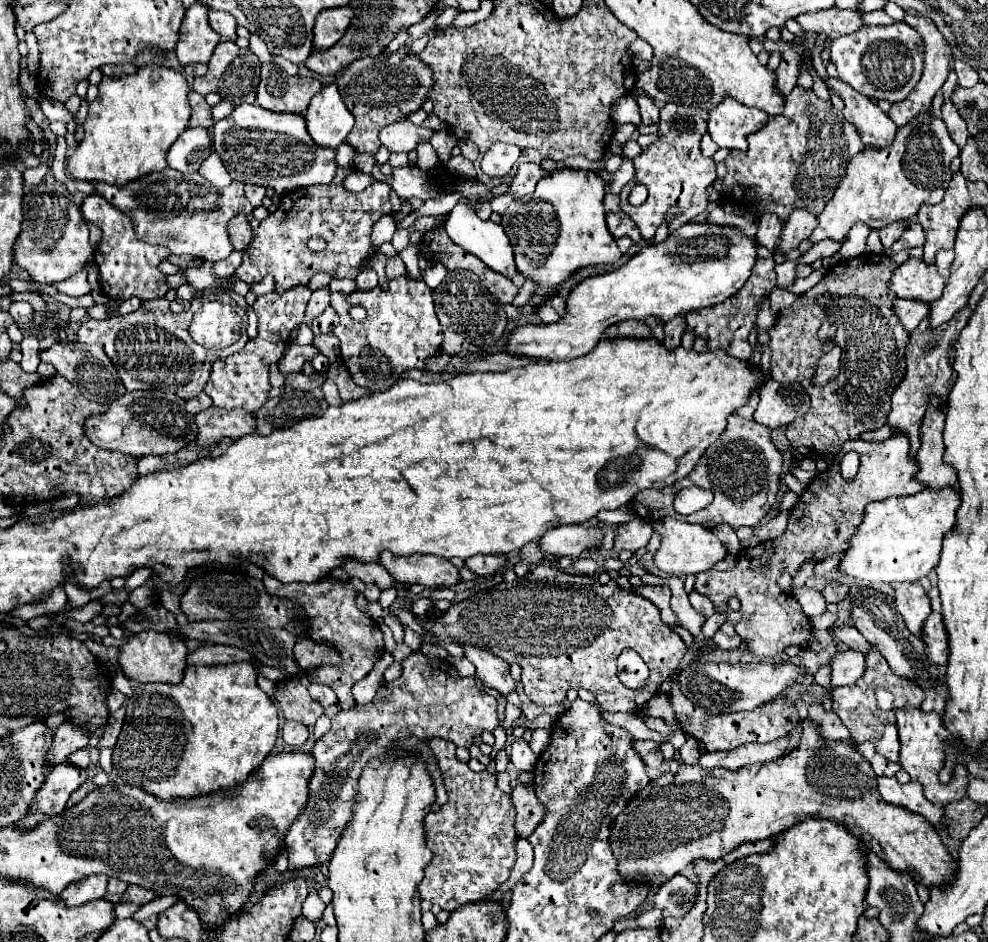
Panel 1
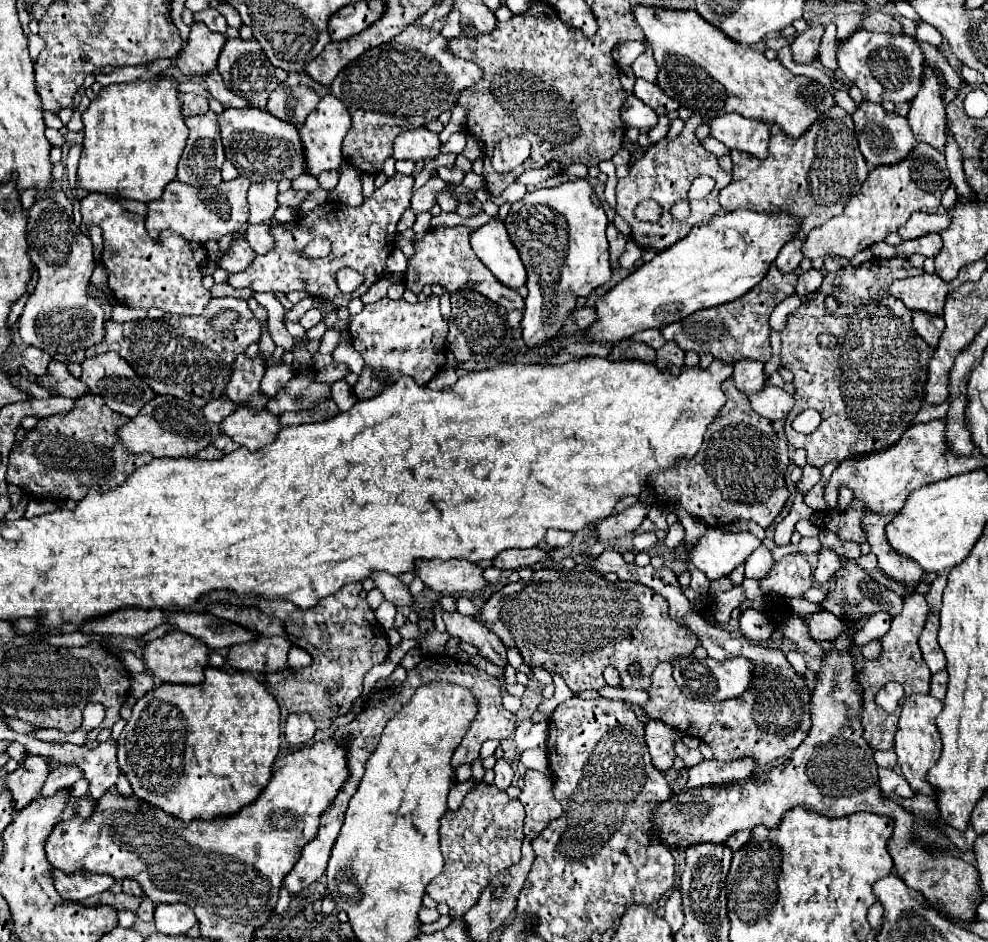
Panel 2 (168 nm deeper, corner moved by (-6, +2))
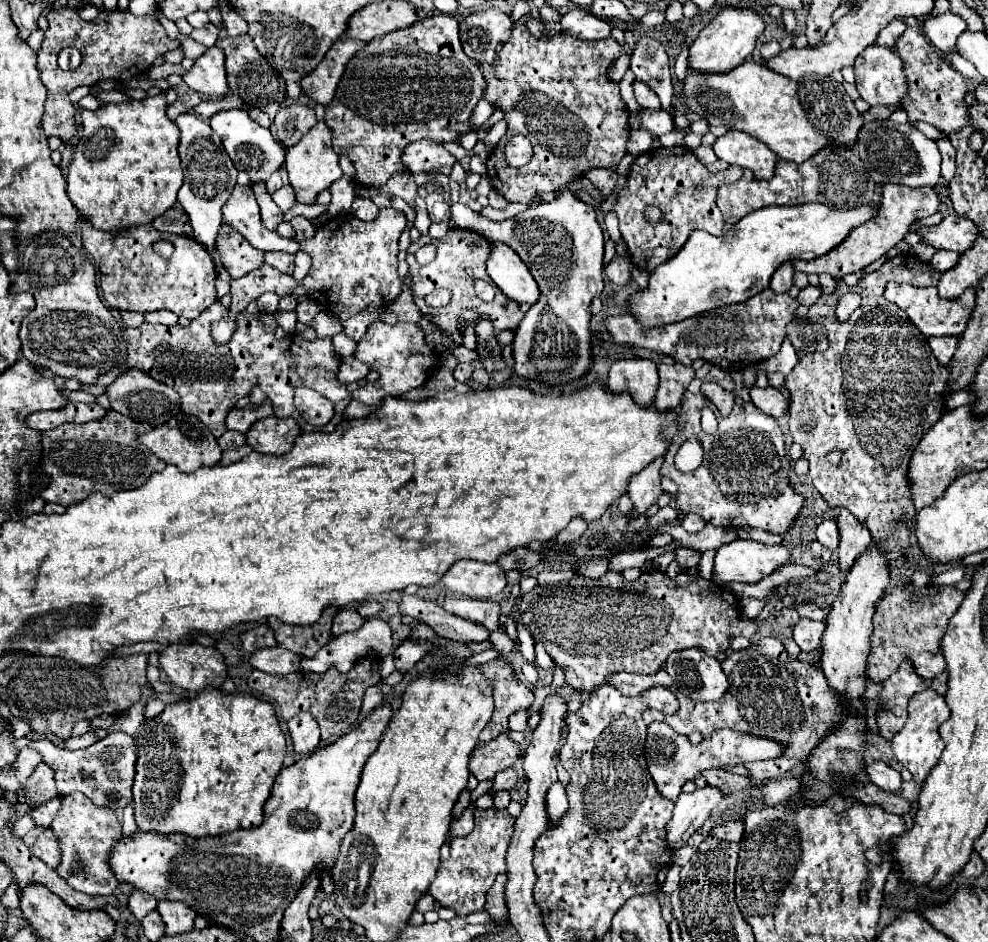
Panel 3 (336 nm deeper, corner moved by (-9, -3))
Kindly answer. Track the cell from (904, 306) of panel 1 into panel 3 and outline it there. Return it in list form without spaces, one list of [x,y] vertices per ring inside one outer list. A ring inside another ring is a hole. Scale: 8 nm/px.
[[[943,336],[943,338],[931,338],[929,340],[929,346],[935,354],[935,358],[939,360],[939,364],[943,366],[949,366],[953,354],[955,354],[955,348],[957,348],[957,338],[955,336]]]

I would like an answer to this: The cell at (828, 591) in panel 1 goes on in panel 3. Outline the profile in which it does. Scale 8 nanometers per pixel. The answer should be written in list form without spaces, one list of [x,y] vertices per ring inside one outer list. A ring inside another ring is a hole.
[[[829,518],[829,520],[825,520],[823,524],[819,524],[819,528],[815,530],[815,534],[817,534],[817,540],[819,540],[823,546],[829,546],[831,550],[837,550],[839,530],[837,530],[837,524],[835,524],[835,518]]]

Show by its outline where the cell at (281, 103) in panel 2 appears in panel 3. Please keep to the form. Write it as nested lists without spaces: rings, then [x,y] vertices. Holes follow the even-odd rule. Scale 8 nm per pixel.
[[[291,104],[281,106],[279,114],[275,116],[275,140],[283,144],[283,148],[295,146],[305,132],[309,132],[317,124],[313,108]]]

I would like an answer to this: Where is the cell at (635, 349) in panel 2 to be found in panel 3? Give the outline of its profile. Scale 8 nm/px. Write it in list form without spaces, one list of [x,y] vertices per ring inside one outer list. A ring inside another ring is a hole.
[[[645,358],[617,360],[609,368],[607,388],[613,394],[629,392],[637,404],[651,406],[657,392],[657,364]]]

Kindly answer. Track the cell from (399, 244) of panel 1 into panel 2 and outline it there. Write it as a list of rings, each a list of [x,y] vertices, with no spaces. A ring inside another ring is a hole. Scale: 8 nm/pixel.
[[[432,171],[430,181],[424,187],[420,187],[418,191],[414,191],[414,195],[412,195],[412,211],[414,211],[414,215],[430,211],[430,207],[436,203],[434,193],[444,191],[444,189],[446,189],[446,183],[438,177],[438,171]]]

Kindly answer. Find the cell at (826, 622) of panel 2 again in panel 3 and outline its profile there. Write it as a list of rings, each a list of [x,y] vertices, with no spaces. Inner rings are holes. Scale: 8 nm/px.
[[[801,618],[793,626],[793,638],[795,638],[797,646],[803,652],[813,652],[821,644],[823,630],[825,630],[825,624],[823,622],[815,622],[815,620],[809,620],[809,618]]]

